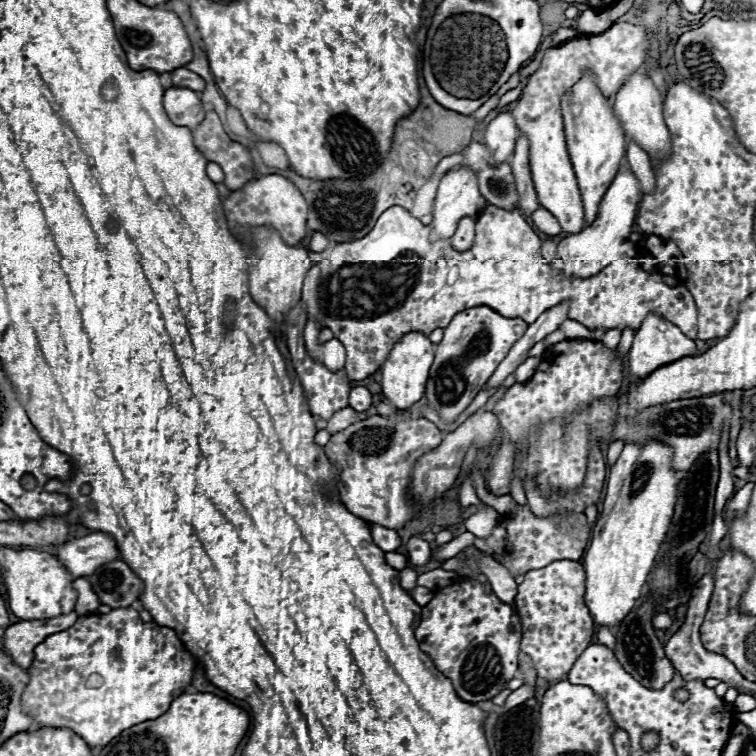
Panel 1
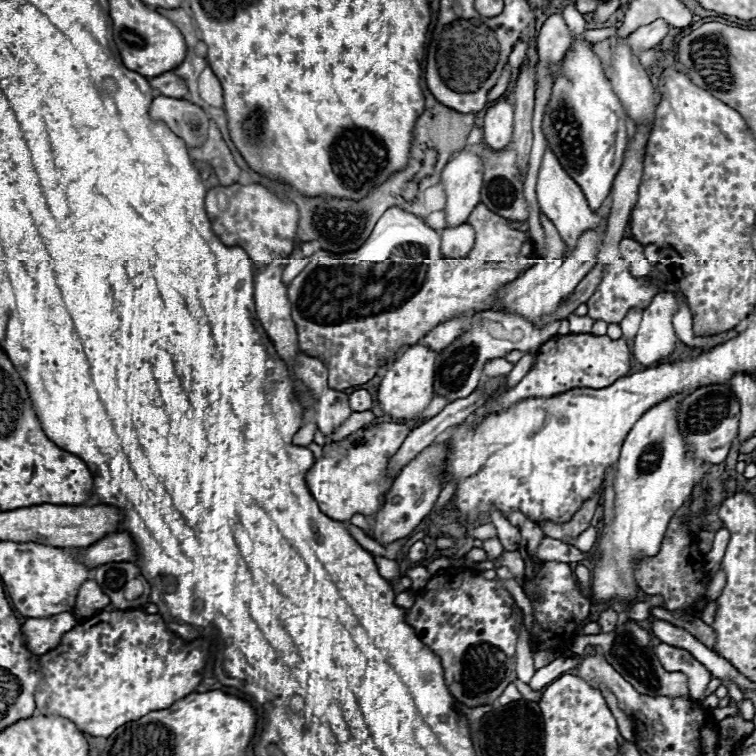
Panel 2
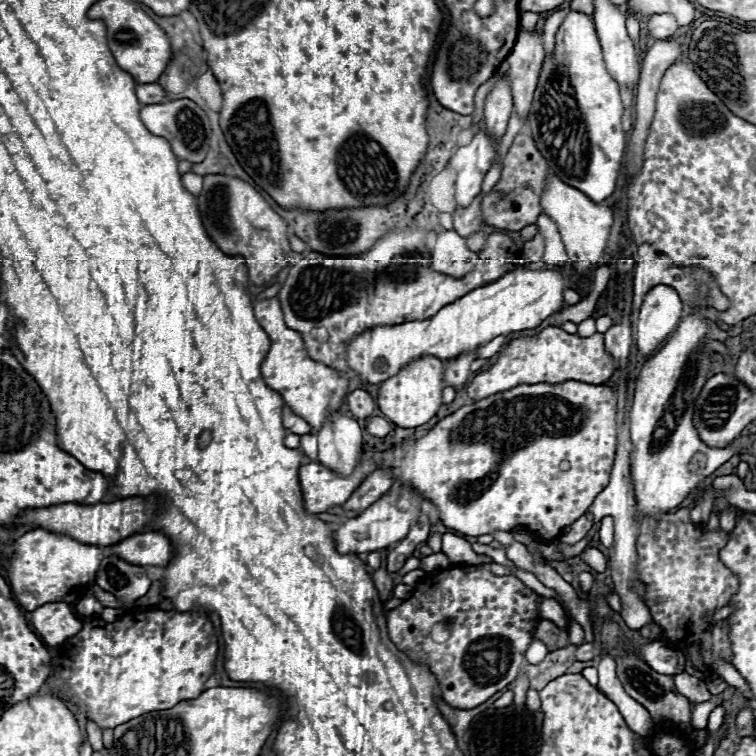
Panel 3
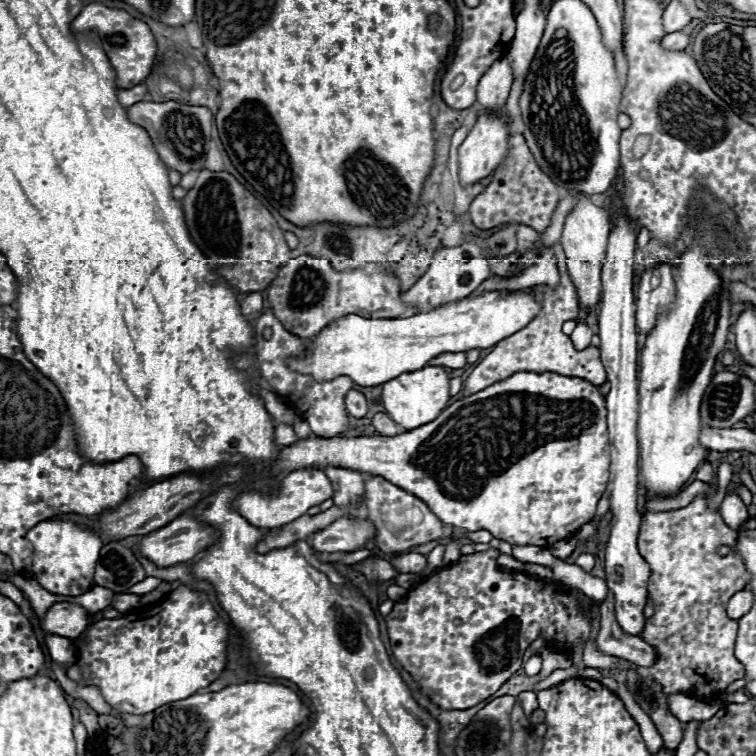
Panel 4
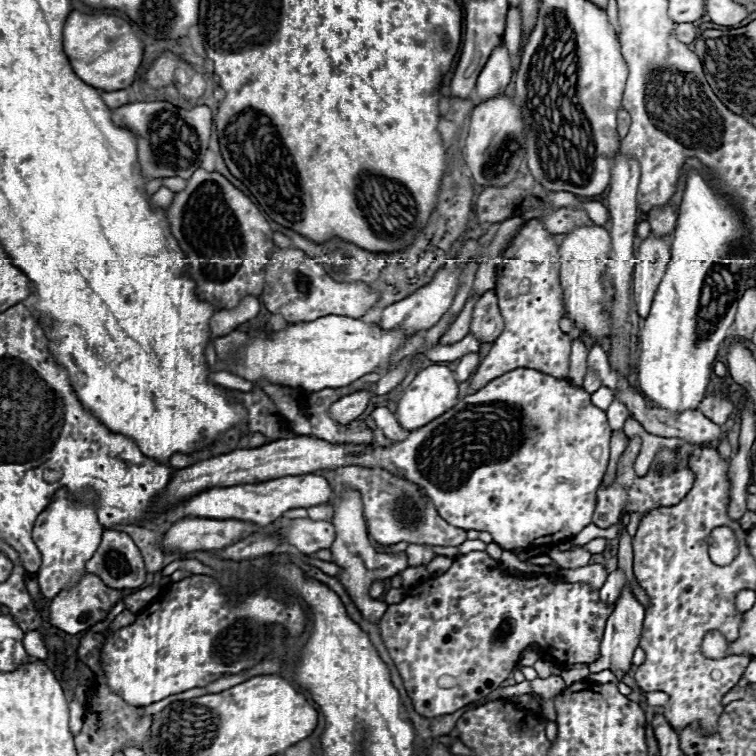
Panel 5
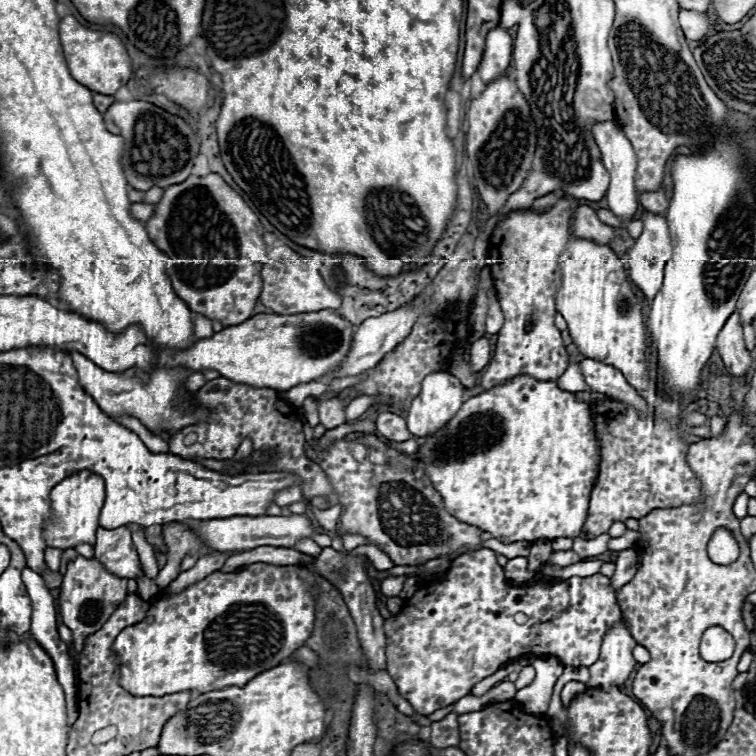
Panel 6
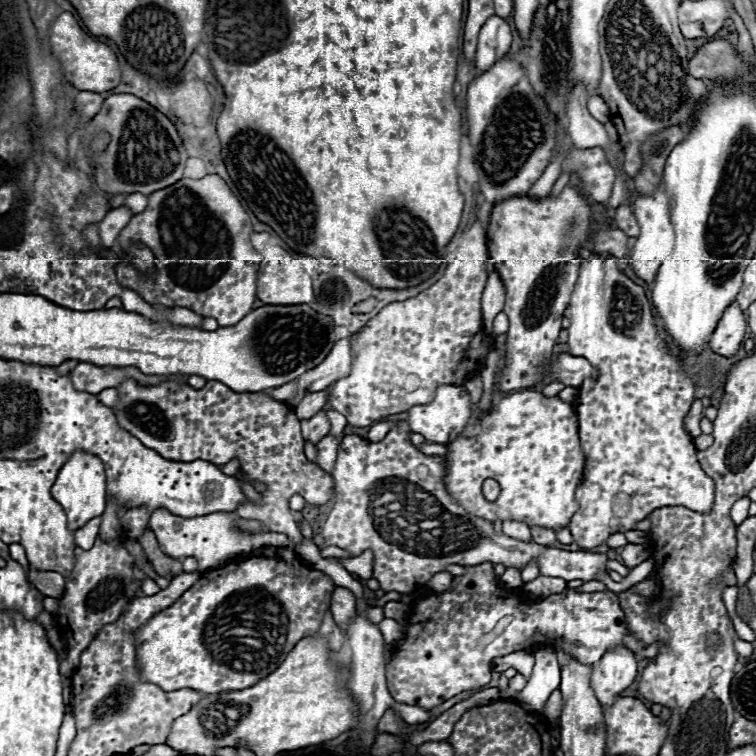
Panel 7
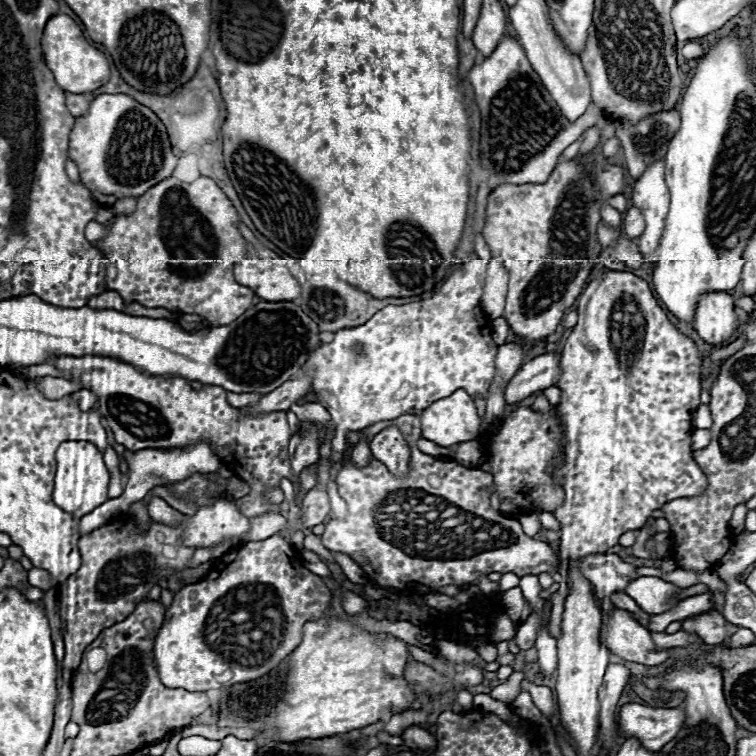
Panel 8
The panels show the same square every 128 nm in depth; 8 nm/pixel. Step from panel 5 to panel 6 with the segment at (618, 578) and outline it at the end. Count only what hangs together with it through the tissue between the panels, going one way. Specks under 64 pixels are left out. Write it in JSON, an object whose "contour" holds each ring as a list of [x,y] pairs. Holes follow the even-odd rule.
{"contour":[[[628,548],[628,550],[622,550],[618,554],[618,560],[616,560],[616,574],[610,578],[612,586],[614,588],[620,588],[624,586],[626,582],[630,582],[638,570],[638,562],[640,562],[640,554],[636,548]]]}

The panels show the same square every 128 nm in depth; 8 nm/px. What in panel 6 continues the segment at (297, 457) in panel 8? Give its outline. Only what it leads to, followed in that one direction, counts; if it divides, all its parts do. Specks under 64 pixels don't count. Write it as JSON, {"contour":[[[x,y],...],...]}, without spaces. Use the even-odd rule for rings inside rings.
{"contour":[[[332,398],[332,400],[324,400],[318,404],[318,416],[320,416],[320,424],[326,430],[332,430],[340,424],[344,424],[344,408],[346,402],[340,398]]]}

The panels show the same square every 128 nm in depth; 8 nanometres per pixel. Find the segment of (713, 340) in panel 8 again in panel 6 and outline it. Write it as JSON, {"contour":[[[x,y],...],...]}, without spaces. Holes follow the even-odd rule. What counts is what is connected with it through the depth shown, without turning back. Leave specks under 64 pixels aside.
{"contour":[[[734,312],[724,328],[718,334],[716,340],[716,348],[728,368],[728,372],[732,376],[744,376],[752,364],[750,352],[744,346],[744,336],[742,336],[742,324],[740,324],[740,316]]]}

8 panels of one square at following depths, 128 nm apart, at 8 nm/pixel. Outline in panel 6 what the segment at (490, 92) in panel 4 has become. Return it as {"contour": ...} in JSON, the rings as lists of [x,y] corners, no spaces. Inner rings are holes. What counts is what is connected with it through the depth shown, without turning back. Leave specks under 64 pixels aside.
{"contour":[[[496,26],[488,32],[484,42],[484,54],[478,66],[480,78],[488,84],[492,78],[498,78],[506,72],[512,58],[512,36],[502,26]]]}

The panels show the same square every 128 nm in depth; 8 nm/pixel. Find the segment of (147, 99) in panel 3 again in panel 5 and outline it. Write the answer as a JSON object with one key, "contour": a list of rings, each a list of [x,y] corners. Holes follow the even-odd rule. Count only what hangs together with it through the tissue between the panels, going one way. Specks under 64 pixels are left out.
{"contour":[[[116,90],[116,92],[102,92],[102,100],[108,108],[118,108],[118,106],[124,106],[128,104],[128,94],[126,90]]]}

